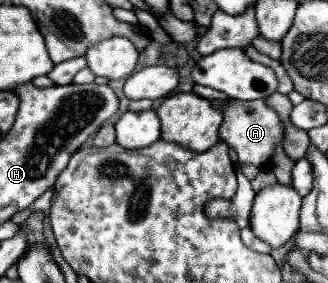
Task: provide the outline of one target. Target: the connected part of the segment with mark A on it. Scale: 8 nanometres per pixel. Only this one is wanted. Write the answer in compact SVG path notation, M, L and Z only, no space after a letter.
M264 99L258 101L228 101L228 103L218 103L212 101L216 107L224 111L224 123L220 129L222 141L226 141L230 147L236 149L240 155L240 163L250 163L256 167L264 167L274 153L274 147L282 143L282 123L278 115L264 103Z

